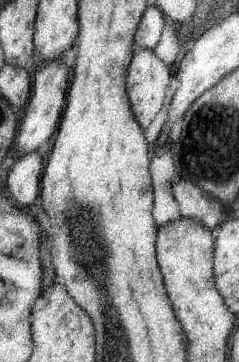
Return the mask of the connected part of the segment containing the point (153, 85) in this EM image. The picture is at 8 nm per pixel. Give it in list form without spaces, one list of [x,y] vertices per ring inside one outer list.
[[[137,47],[133,68],[129,68],[129,96],[133,96],[133,112],[147,128],[163,106],[171,70],[155,56],[155,52]]]

